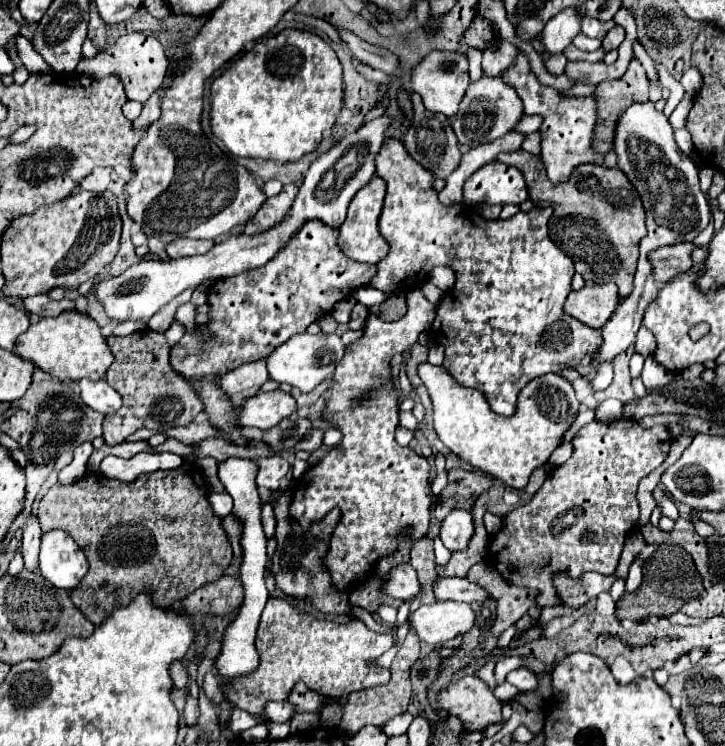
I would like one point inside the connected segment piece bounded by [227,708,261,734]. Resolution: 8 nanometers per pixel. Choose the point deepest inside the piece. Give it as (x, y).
(238, 721)

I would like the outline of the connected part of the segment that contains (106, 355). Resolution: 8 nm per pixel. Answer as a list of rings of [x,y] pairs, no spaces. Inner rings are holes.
[[[75,310],[63,312],[57,318],[41,318],[37,324],[31,324],[31,328],[17,338],[15,352],[57,380],[101,380],[113,364],[113,354],[109,352],[97,322]]]

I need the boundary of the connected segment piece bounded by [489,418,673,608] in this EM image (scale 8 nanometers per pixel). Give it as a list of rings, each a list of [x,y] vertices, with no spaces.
[[[631,418],[587,424],[573,438],[571,458],[565,464],[553,468],[553,472],[547,476],[547,480],[529,504],[509,512],[503,518],[503,528],[489,542],[489,560],[509,584],[539,590],[537,604],[541,608],[561,604],[553,592],[555,572],[565,570],[573,578],[589,570],[605,576],[613,574],[619,562],[619,554],[623,550],[625,536],[631,528],[639,526],[639,504],[635,498],[639,480],[653,472],[667,458],[671,444],[673,436],[667,426],[643,428]]]

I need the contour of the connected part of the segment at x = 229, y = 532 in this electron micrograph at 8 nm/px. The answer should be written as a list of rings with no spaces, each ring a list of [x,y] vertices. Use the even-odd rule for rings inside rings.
[[[225,516],[225,518],[221,518],[221,528],[233,548],[233,556],[241,558],[241,546],[237,540],[237,536],[241,534],[241,524],[237,524],[237,520],[233,520],[233,516]]]

